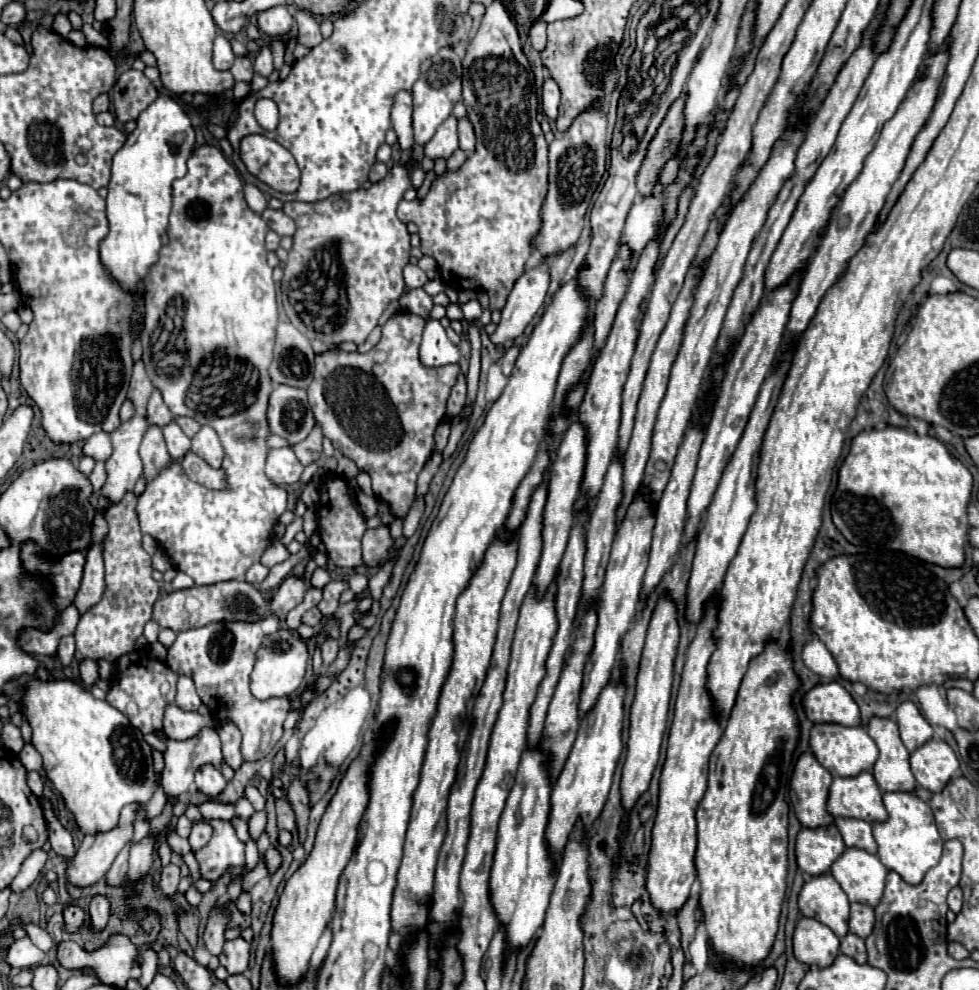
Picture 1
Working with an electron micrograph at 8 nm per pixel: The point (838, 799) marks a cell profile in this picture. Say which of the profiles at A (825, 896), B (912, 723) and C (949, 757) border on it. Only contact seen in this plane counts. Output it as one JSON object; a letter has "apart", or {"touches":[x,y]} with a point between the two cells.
{"A":"apart","B":"apart","C":"apart"}

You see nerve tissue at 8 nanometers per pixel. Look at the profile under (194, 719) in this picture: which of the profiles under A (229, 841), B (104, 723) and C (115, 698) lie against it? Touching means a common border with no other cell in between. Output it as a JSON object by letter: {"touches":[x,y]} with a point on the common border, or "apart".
{"A":"apart","B":"apart","C":{"touches":[163,714]}}

